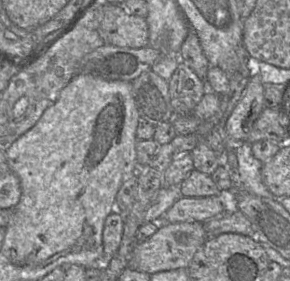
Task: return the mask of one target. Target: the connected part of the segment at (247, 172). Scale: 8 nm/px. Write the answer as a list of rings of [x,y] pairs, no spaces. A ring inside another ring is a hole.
[[[240,142],[234,145],[237,158],[240,186],[249,193],[259,197],[274,198],[262,182],[262,162],[257,160],[248,142]]]

